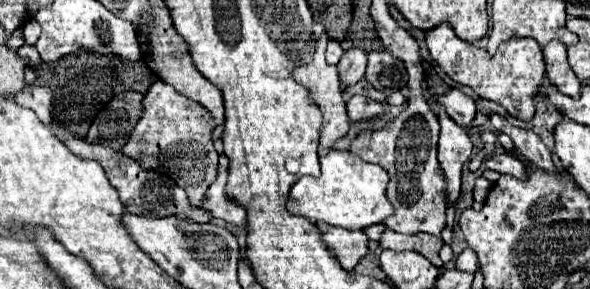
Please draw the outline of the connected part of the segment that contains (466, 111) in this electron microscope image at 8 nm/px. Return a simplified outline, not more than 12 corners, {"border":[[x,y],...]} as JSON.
{"border":[[460,89],[436,97],[446,113],[470,129],[476,103]]}

